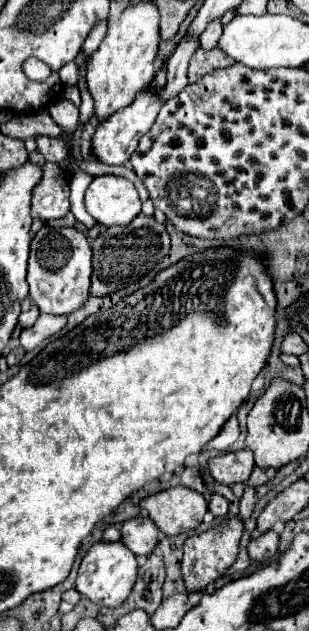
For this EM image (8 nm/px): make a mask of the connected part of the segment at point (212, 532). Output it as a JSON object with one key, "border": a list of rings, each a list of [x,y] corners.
{"border":[[[227,516],[221,524],[209,528],[203,534],[189,536],[183,544],[183,560],[181,560],[181,572],[185,586],[189,592],[201,592],[207,584],[211,584],[215,578],[219,578],[237,558],[239,552],[239,540],[243,536],[243,520],[239,516]]]}

